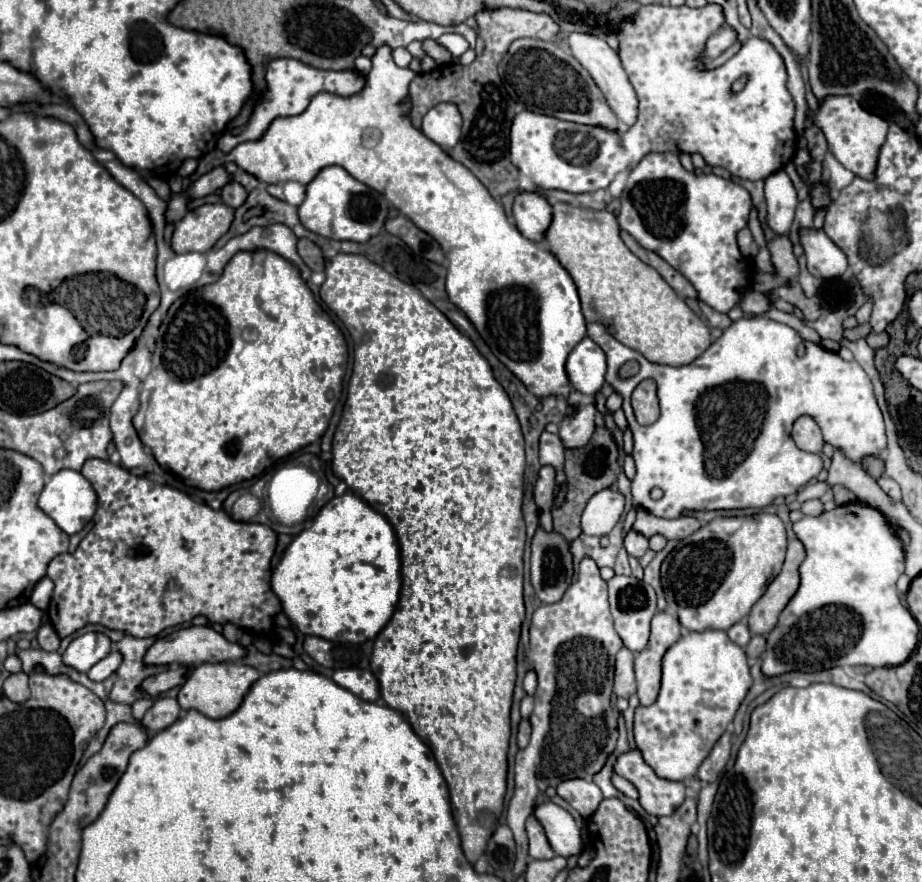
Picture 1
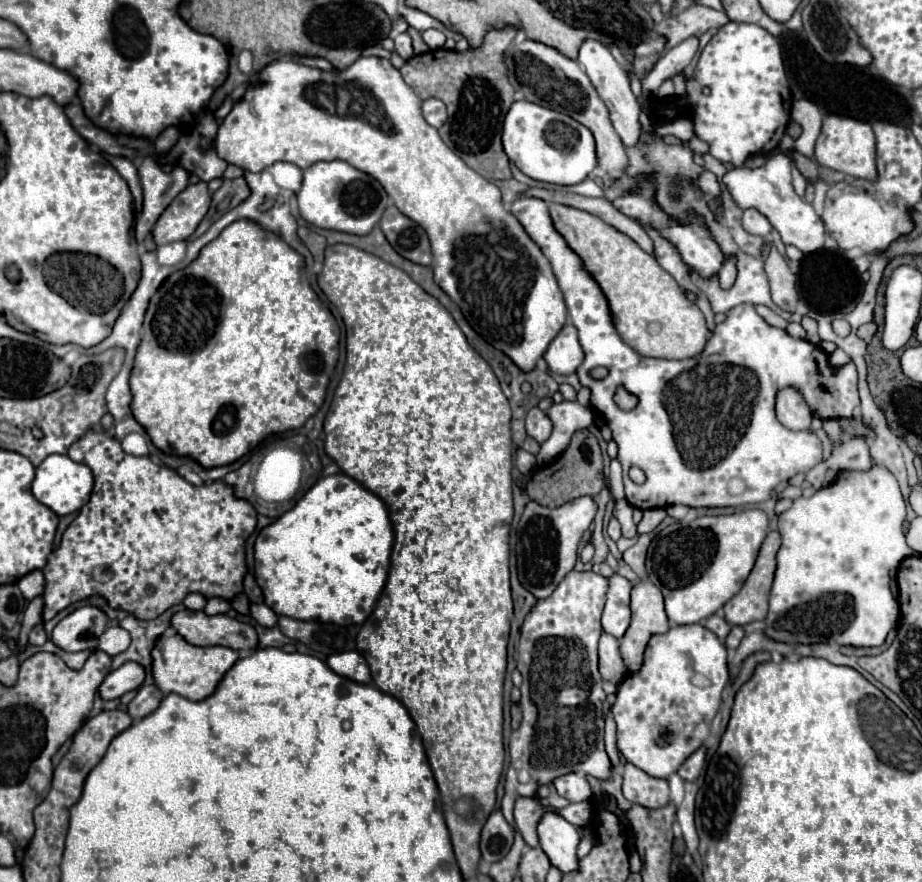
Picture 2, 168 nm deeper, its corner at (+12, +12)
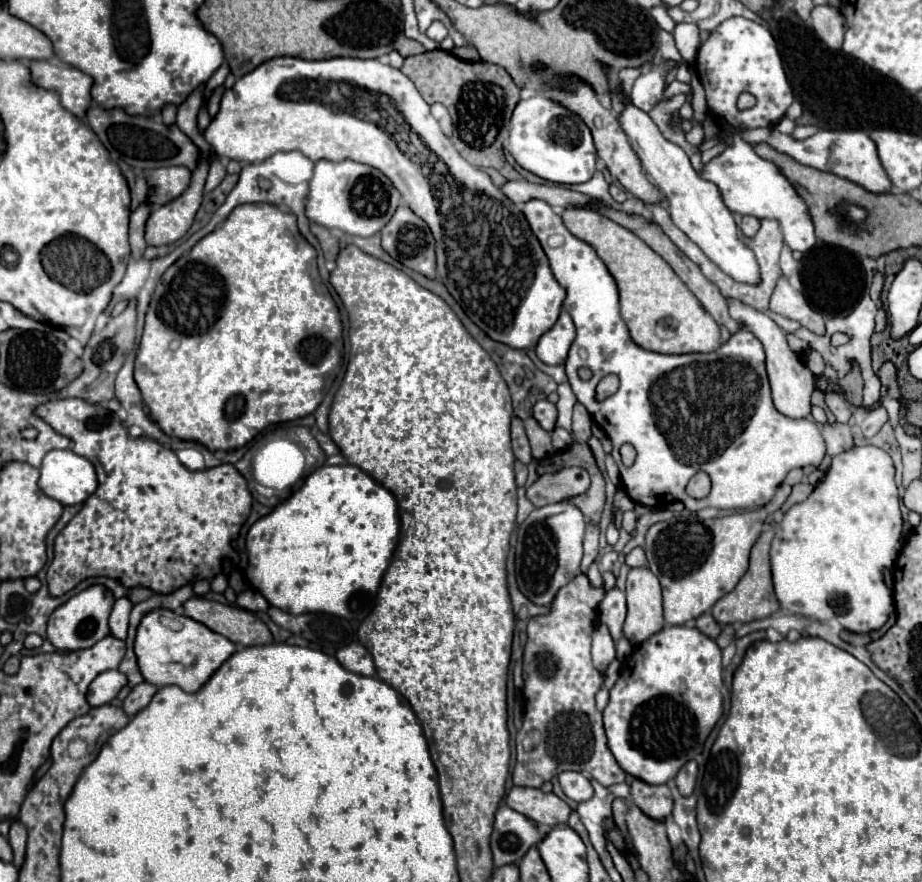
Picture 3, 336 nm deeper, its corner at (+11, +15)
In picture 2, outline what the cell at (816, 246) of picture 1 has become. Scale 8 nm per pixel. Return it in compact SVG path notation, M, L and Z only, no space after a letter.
M778 152L776 156L768 158L760 168L748 168L748 166L736 166L728 170L722 176L722 184L732 194L738 208L756 208L760 214L764 214L770 224L778 230L784 244L792 244L800 248L804 254L816 252L824 244L824 224L816 216L812 204L808 204L804 198L800 198L794 192L792 186L792 162L784 156L784 152Z

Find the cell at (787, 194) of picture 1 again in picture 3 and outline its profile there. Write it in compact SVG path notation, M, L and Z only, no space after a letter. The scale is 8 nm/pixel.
M747 215L747 217L743 217L743 221L741 221L741 231L743 231L745 237L753 237L759 227L761 227L761 219L757 219L757 217L749 217L749 215Z

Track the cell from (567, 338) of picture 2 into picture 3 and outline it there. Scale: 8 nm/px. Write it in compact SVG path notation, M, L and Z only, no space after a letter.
M563 309L557 323L539 339L535 351L537 357L547 365L563 365L569 353L569 345L575 337L575 325L569 313Z

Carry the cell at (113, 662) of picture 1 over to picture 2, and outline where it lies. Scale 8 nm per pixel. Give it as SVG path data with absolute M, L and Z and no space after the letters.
M118 624L106 628L106 632L98 640L98 648L104 650L104 652L108 652L110 656L116 656L116 654L124 652L128 648L128 644L130 644L128 632L124 628L120 628Z

